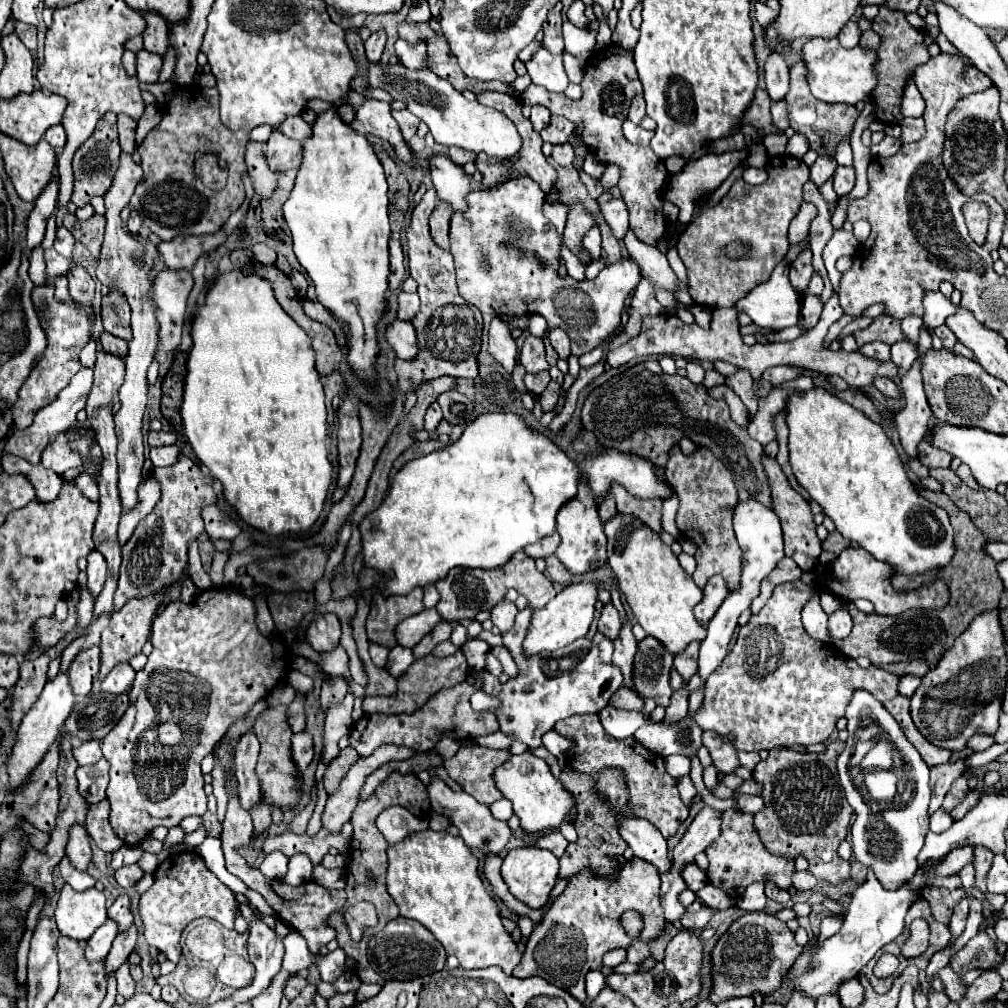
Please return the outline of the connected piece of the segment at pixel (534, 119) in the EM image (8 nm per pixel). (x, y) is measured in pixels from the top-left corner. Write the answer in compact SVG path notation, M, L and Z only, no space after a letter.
M534 106L530 122L532 122L532 126L534 126L536 132L542 132L544 126L548 126L548 122L550 122L550 112L544 106Z

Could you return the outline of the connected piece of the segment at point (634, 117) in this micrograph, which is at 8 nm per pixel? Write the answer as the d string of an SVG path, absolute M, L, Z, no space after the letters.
M636 96L636 98L632 100L630 112L628 112L628 120L634 122L634 124L640 124L644 116L646 116L646 104L644 104L644 98L642 98L642 96Z

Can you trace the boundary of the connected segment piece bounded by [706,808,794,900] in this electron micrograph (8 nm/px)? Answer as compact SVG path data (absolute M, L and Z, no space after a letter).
M730 808L730 810L724 812L724 816L722 816L722 832L720 832L718 840L714 840L706 848L706 856L710 860L710 868L708 868L710 884L724 890L734 900L742 898L748 884L764 882L766 878L770 878L772 882L776 882L776 886L780 886L784 890L788 890L792 886L790 878L794 874L794 864L772 856L764 848L758 832L756 832L756 828L752 824L752 814L744 814L744 812L736 810L736 808Z

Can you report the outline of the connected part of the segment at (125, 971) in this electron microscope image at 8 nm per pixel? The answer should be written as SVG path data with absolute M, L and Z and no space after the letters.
M122 964L116 972L116 980L118 980L118 994L122 994L126 1000L130 1000L136 992L136 982L130 976L130 964Z

